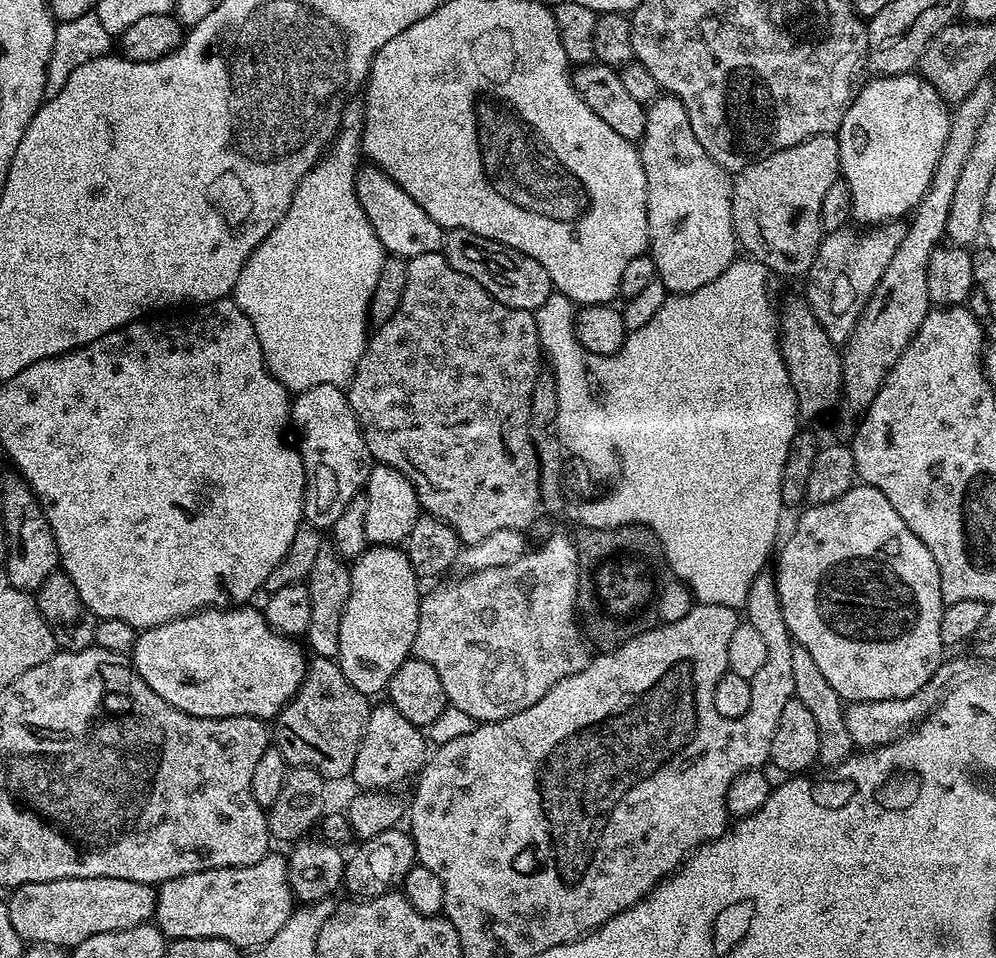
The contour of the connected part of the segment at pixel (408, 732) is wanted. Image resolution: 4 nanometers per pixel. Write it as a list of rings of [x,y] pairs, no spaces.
[[[383,702],[368,713],[364,739],[358,746],[358,754],[354,758],[354,766],[350,773],[360,790],[396,790],[403,780],[411,781],[426,763],[421,729],[411,724],[391,702]]]

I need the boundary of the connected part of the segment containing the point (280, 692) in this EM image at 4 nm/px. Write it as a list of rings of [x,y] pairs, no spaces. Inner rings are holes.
[[[252,606],[197,610],[191,616],[179,616],[157,628],[145,628],[137,635],[130,663],[158,698],[186,714],[202,718],[252,716],[256,720],[271,721],[302,686],[308,660],[305,649],[300,649],[295,639],[272,631],[259,607],[248,607]]]

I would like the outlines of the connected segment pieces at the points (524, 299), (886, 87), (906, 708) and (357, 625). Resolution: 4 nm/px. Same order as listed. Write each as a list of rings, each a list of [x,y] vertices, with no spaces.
[[[449,228],[442,251],[454,270],[474,278],[474,282],[478,282],[494,299],[506,306],[535,313],[536,308],[543,309],[543,304],[554,296],[550,274],[546,274],[537,260],[490,238],[482,238],[470,230]]]
[[[915,71],[897,76],[876,76],[869,79],[852,99],[852,105],[840,123],[840,176],[850,190],[852,220],[875,226],[899,221],[915,209],[934,178],[934,170],[942,158],[942,146],[950,134],[949,105],[940,97],[930,81]]]
[[[948,658],[932,675],[930,682],[926,682],[926,686],[922,686],[922,690],[918,690],[912,696],[897,700],[871,700],[870,702],[858,700],[849,703],[844,709],[844,721],[853,745],[860,750],[875,750],[884,744],[894,742],[899,736],[915,728],[924,717],[932,715],[949,689],[957,684],[966,684],[977,675],[978,668],[975,668],[970,661]]]
[[[391,544],[365,548],[362,555],[351,561],[350,571],[350,598],[346,598],[346,610],[342,610],[342,630],[338,630],[338,663],[350,686],[372,698],[375,692],[387,689],[394,670],[413,655],[421,581],[410,566],[407,551]]]

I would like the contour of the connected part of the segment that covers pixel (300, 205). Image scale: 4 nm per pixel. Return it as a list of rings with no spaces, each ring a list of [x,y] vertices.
[[[352,98],[340,111],[340,129],[336,131],[336,139],[328,145],[324,155],[320,157],[316,165],[304,175],[302,182],[298,182],[298,186],[294,190],[294,198],[290,202],[286,214],[280,219],[278,226],[274,226],[274,230],[270,230],[270,234],[254,250],[254,254],[250,254],[250,258],[242,266],[242,274],[238,274],[238,282],[234,289],[236,305],[242,310],[242,314],[246,314],[246,318],[250,318],[250,326],[254,326],[254,334],[258,334],[264,362],[272,371],[272,376],[278,378],[278,382],[282,382],[282,386],[292,394],[310,390],[310,386],[333,384],[339,388],[344,388],[351,384],[352,376],[356,373],[356,367],[364,353],[364,345],[370,336],[368,307],[370,306],[370,298],[374,294],[374,286],[378,286],[378,274],[382,274],[382,262],[386,251],[378,234],[375,233],[374,226],[370,224],[366,212],[359,205],[358,194],[355,193],[356,173],[362,164],[360,140],[363,136],[364,110],[361,101],[358,102],[356,98]]]

